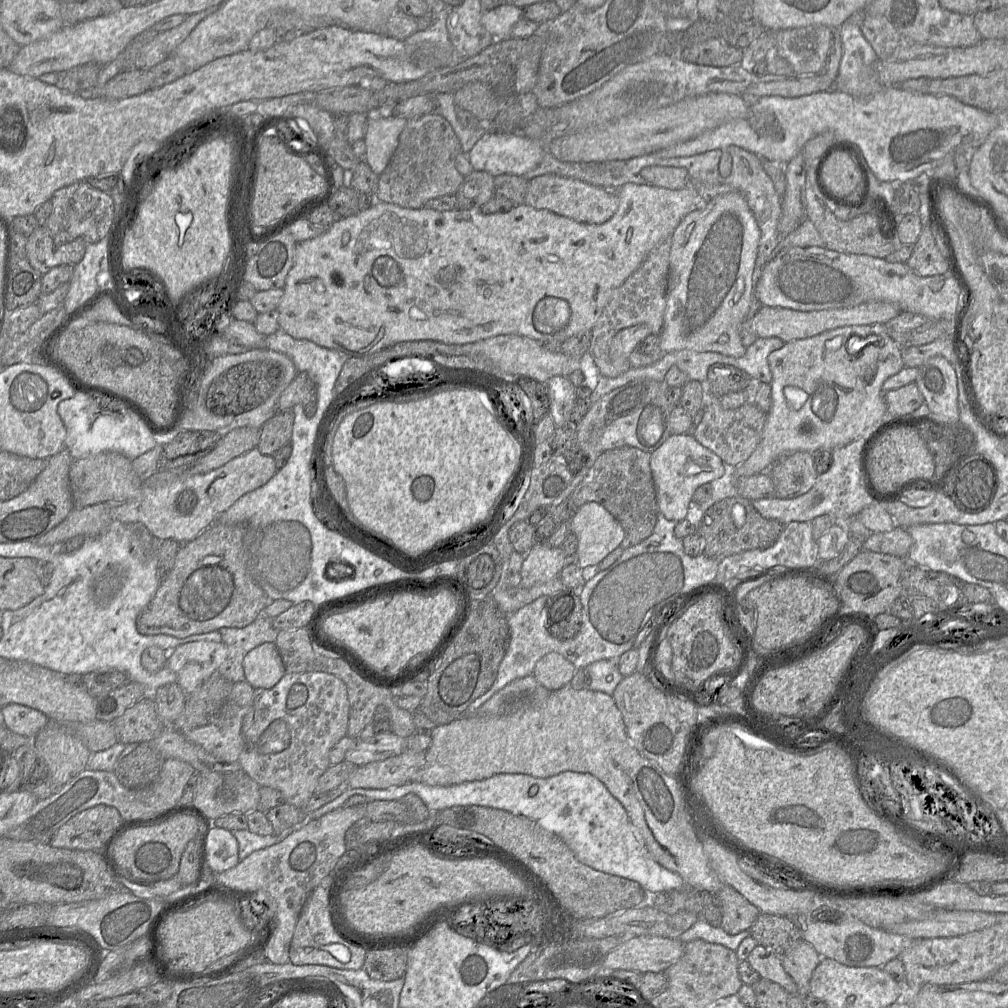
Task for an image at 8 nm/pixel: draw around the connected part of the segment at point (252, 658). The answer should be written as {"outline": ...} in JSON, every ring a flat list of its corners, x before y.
{"outline":[[263,643,253,648,245,655,242,665,246,682,254,689,270,689,286,673,275,643]]}

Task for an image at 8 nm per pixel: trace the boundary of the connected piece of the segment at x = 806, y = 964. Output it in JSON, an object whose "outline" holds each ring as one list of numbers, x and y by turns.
{"outline":[[803,940,781,958,785,971,798,987,799,995,806,996,809,993,809,982,822,958,812,945]]}

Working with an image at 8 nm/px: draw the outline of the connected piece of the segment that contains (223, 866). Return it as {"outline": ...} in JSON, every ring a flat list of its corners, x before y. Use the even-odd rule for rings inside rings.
{"outline":[[212,824,205,839,205,861,213,873,223,872,239,863,238,842,226,829]]}

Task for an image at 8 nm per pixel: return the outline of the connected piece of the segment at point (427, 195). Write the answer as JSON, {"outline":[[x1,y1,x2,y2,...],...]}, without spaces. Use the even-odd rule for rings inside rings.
{"outline":[[436,113,408,119,388,165,378,176,375,202,421,208,428,201,456,194,464,176,455,167,461,144,450,124]]}

